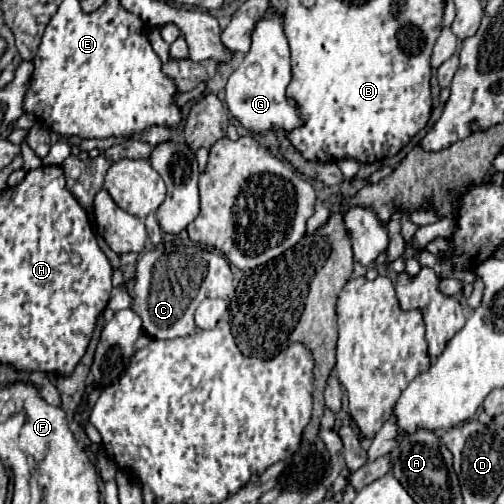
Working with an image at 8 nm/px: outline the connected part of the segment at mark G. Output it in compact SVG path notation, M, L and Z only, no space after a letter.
M270 8L262 16L252 32L252 46L242 64L232 72L226 84L226 104L230 114L242 122L244 128L254 132L268 132L272 128L292 130L302 124L296 114L296 106L286 98L286 86L290 82L290 48L282 28L282 16L278 8Z

